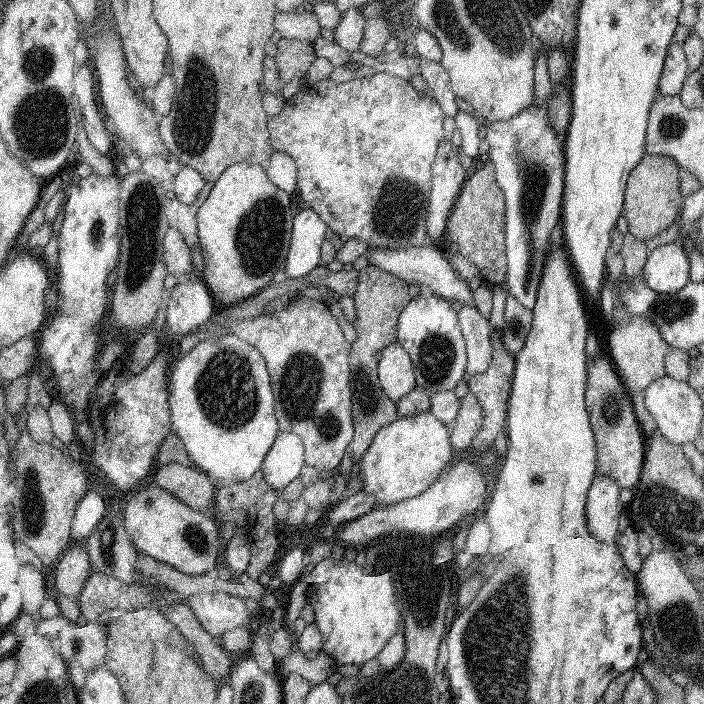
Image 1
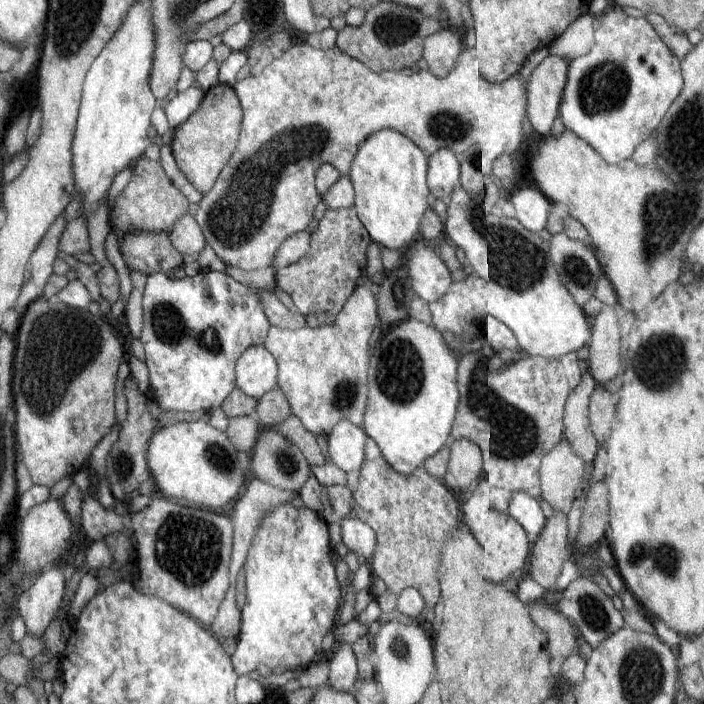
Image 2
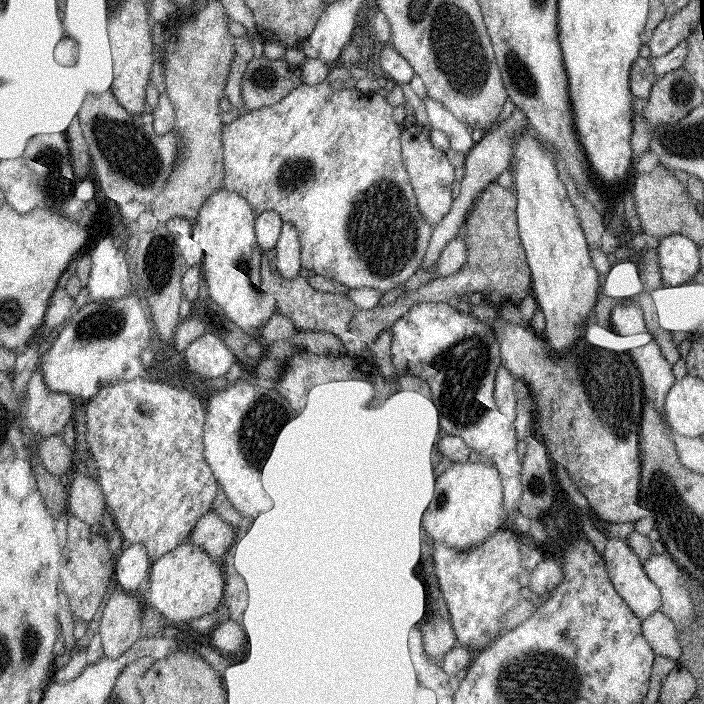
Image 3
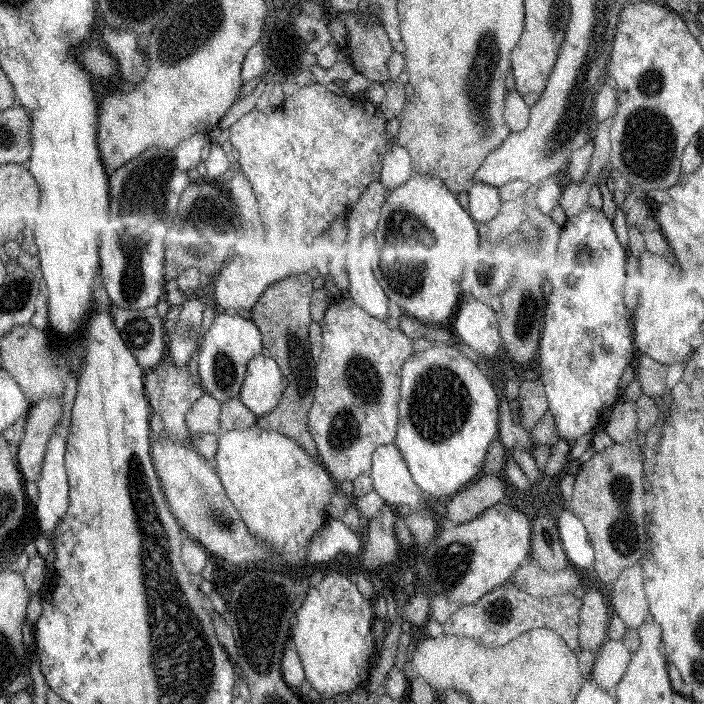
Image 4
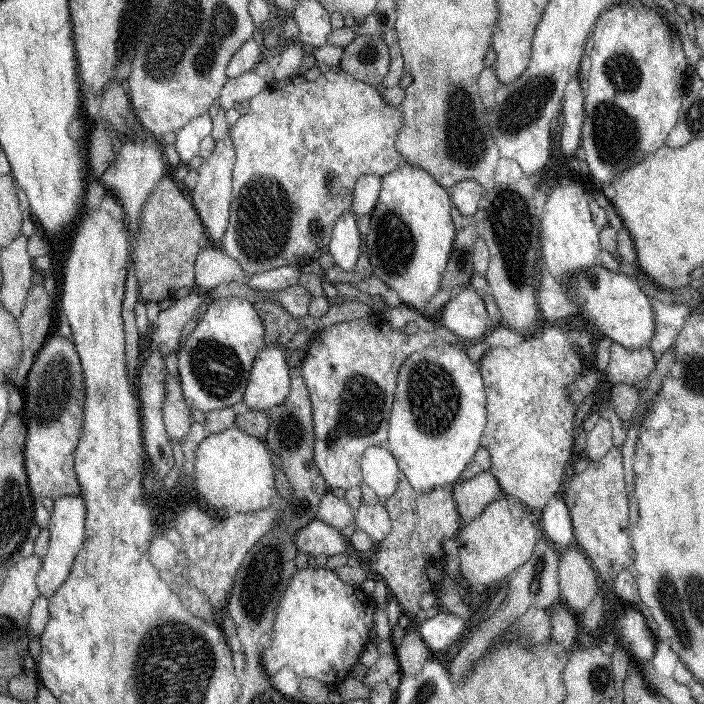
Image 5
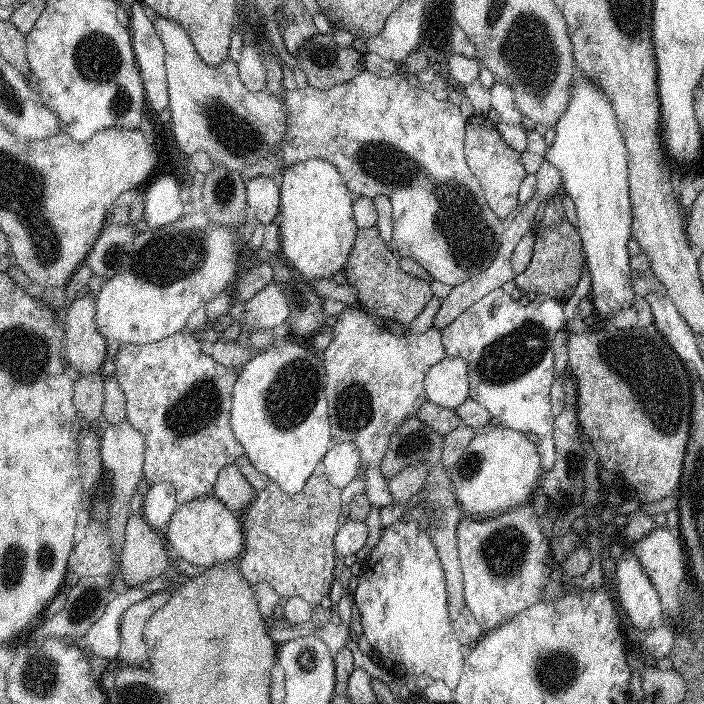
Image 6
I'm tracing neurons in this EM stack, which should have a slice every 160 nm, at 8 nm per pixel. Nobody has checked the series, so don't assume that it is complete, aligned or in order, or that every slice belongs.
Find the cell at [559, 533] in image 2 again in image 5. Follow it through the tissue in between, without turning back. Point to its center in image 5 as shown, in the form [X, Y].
[578, 584]

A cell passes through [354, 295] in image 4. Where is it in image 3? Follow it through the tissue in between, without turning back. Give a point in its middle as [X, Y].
[287, 248]

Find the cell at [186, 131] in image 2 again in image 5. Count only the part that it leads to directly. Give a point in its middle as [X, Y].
[214, 186]

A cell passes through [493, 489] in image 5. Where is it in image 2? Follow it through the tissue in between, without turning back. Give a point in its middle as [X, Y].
[464, 468]

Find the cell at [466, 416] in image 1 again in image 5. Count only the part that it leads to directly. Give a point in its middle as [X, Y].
[177, 419]

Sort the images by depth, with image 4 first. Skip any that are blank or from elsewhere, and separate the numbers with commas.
4, 1, 5, 3, 6, 2

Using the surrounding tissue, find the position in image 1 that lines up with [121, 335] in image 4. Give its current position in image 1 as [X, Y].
[531, 330]

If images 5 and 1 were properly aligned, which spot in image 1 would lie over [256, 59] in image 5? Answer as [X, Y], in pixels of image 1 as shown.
[417, 45]

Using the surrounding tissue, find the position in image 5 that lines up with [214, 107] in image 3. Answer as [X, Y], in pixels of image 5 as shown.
[421, 76]

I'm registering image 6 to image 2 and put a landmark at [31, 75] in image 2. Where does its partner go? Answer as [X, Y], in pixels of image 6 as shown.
[676, 90]

